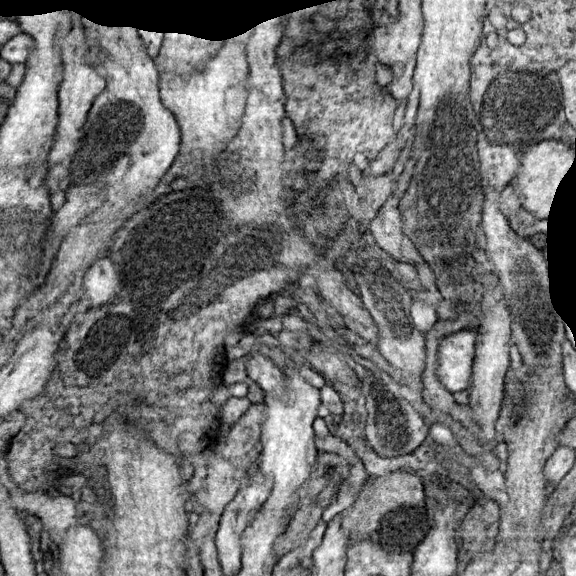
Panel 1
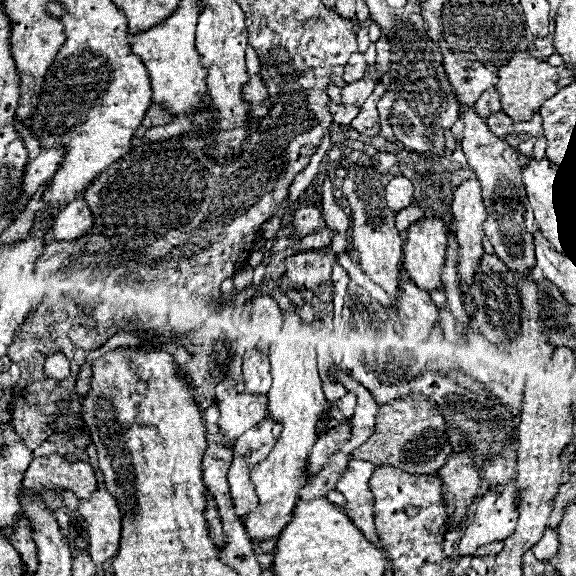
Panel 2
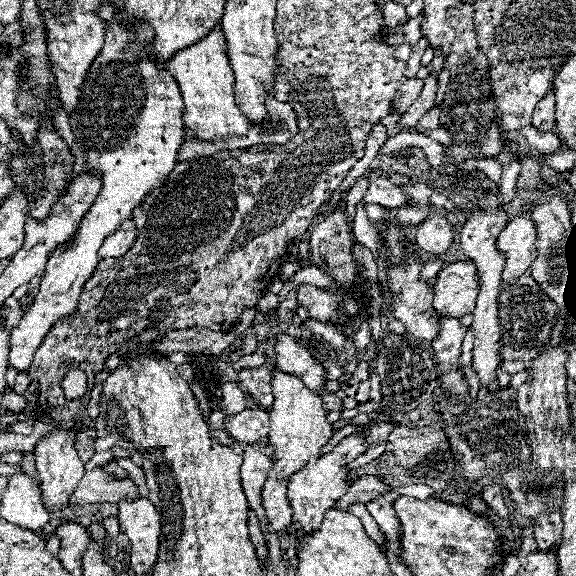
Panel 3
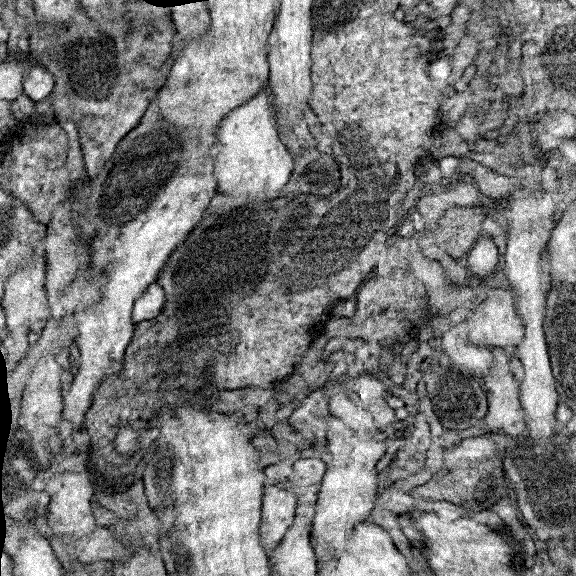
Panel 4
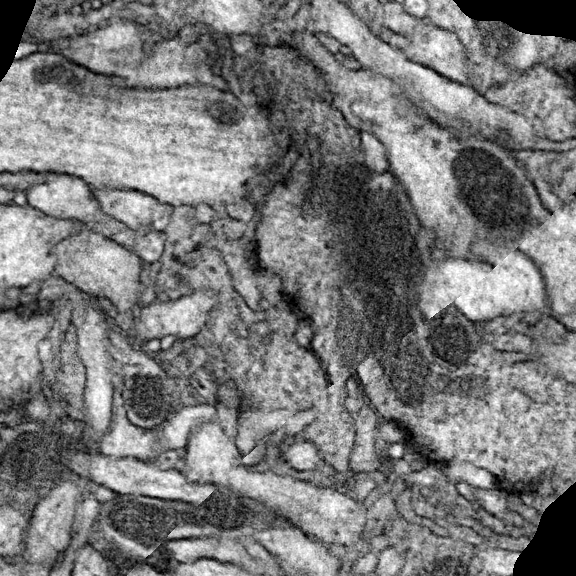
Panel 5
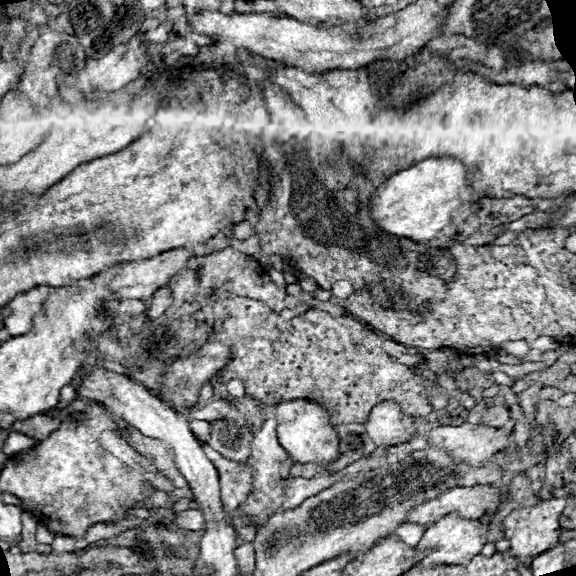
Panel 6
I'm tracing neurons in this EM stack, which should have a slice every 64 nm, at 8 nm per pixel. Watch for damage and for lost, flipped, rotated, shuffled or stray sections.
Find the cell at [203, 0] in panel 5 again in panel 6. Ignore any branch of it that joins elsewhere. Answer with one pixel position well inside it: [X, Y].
[119, 69]

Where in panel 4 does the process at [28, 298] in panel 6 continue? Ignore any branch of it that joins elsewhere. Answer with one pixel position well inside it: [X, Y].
[296, 562]

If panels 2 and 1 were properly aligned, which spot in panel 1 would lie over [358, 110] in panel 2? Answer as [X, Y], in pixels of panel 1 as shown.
[378, 209]

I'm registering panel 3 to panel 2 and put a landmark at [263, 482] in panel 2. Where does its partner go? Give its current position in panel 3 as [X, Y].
[296, 494]

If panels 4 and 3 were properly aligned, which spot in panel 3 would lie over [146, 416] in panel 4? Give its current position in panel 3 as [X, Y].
[93, 356]

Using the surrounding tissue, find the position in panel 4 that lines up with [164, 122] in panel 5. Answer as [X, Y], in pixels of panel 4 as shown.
[191, 508]

